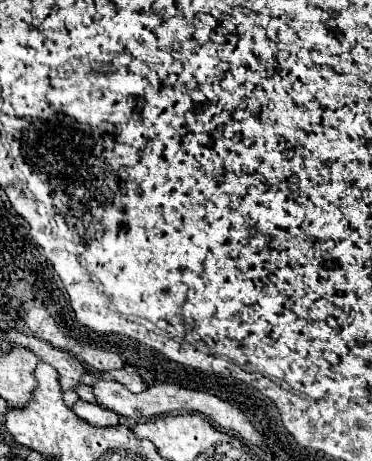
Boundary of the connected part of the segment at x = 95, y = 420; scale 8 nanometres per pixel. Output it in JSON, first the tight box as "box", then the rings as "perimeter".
{"box":[72,401,118,427],"perimeter":[[[76,401],[72,405],[72,411],[88,421],[90,425],[96,425],[96,427],[110,427],[110,425],[118,425],[118,415],[114,411],[108,411],[96,403],[86,403],[86,401]]]}

